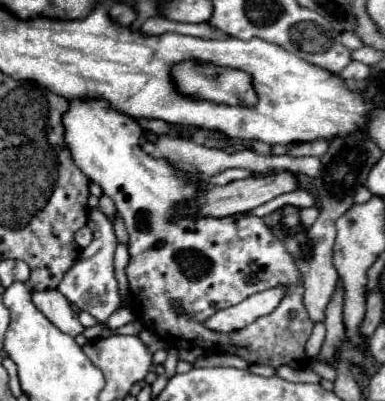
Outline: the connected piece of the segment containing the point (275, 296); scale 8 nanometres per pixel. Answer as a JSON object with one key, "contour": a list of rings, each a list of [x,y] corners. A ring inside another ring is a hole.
{"contour":[[[267,289],[267,291],[261,291],[261,293],[255,293],[255,295],[247,297],[245,301],[241,301],[239,305],[217,311],[213,317],[203,321],[203,325],[207,329],[225,331],[225,333],[243,329],[249,323],[253,323],[255,319],[259,319],[263,315],[269,315],[279,305],[283,295],[285,293],[281,293],[281,289]]]}

